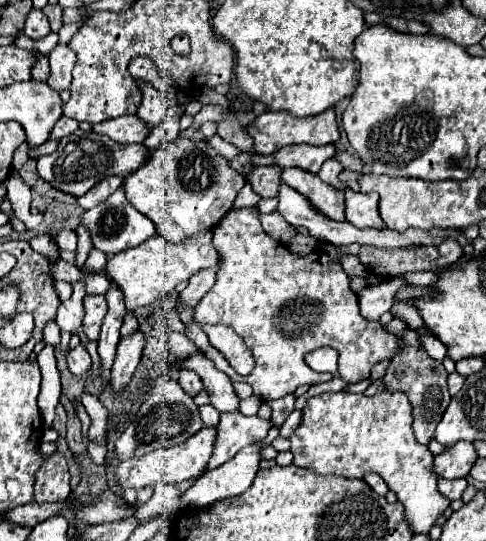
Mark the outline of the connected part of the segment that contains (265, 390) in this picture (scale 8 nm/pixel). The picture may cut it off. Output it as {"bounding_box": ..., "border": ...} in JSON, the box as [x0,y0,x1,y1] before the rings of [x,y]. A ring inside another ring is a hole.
{"bounding_box":[186,207,402,401],"border":[[[244,207],[238,211],[228,211],[222,221],[214,229],[212,243],[216,251],[220,253],[220,269],[216,273],[216,283],[202,297],[202,301],[194,307],[194,319],[196,323],[186,327],[186,337],[196,343],[196,347],[210,359],[214,365],[224,371],[232,381],[246,381],[252,385],[254,395],[262,401],[280,399],[288,393],[294,393],[300,385],[316,385],[332,381],[332,373],[314,373],[304,363],[304,351],[314,351],[318,347],[332,347],[338,351],[338,377],[346,383],[360,383],[370,377],[370,369],[384,359],[392,359],[402,351],[402,337],[388,333],[386,327],[380,321],[368,321],[360,315],[360,305],[356,293],[350,289],[348,275],[344,273],[342,265],[332,261],[326,251],[312,251],[308,255],[296,255],[292,253],[284,243],[274,241],[266,235],[266,231],[260,225],[260,213],[256,207]],[[198,323],[210,323],[210,325],[228,325],[232,327],[246,343],[246,347],[254,355],[254,369],[250,375],[242,377],[238,375],[226,357],[210,345],[208,335],[198,327]]]}

